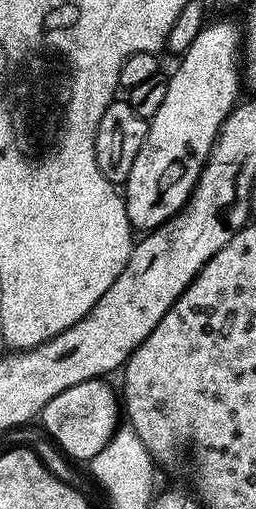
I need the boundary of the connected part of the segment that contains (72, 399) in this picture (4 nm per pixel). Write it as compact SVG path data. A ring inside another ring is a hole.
M103 379L77 383L77 387L69 387L61 391L61 395L53 395L43 409L41 422L47 433L75 461L90 463L97 451L104 449L111 442L112 435L121 425L121 401Z

